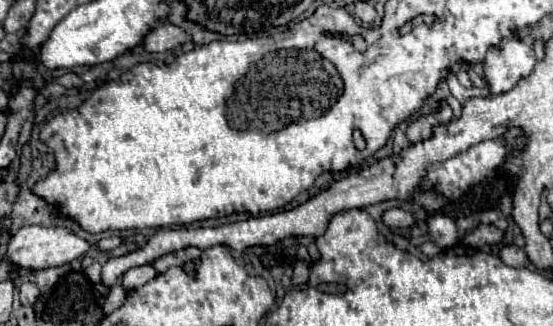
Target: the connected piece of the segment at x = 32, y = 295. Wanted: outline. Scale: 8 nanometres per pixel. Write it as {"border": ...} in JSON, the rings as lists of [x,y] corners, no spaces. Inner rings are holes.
{"border":[[[25,280],[19,288],[19,294],[21,294],[21,304],[23,306],[29,306],[29,304],[35,304],[35,298],[39,296],[39,290],[37,290],[37,284],[31,282],[31,280]]]}

